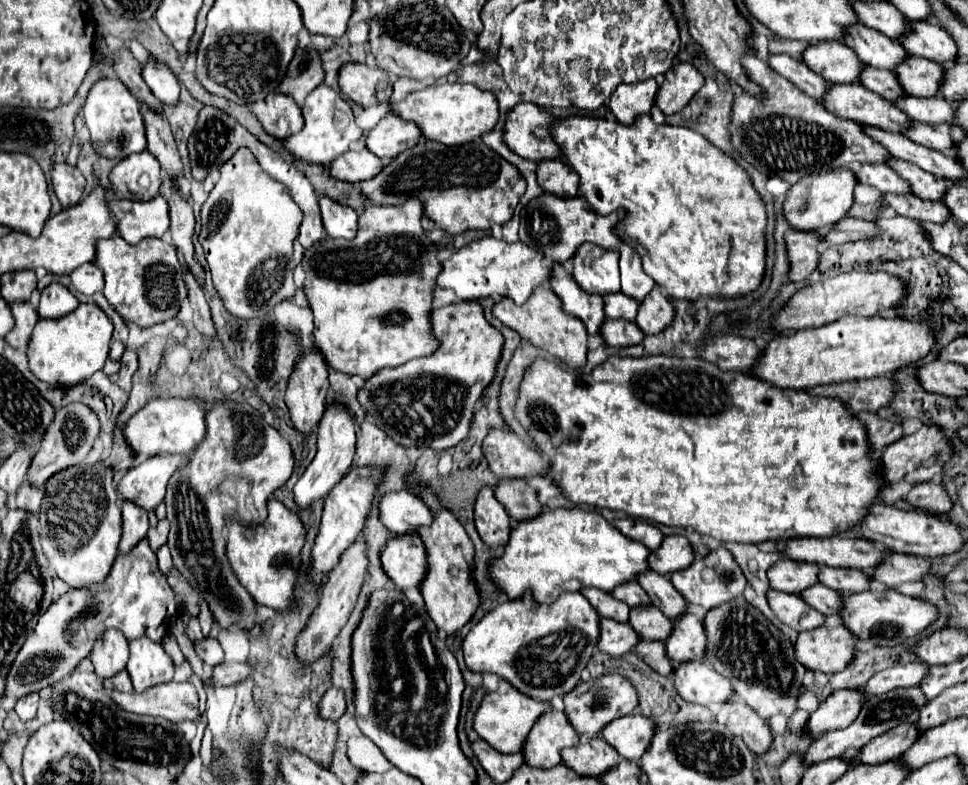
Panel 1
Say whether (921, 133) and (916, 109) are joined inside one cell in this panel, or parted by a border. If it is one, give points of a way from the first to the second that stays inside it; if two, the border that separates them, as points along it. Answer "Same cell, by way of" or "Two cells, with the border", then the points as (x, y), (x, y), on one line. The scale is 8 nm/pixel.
Two cells, with the border (913, 121), (926, 124), (946, 123), (951, 125)

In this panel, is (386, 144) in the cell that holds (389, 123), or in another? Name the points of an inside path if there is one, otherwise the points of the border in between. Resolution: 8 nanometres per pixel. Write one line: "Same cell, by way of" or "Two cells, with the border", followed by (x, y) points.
Same cell, by way of (396, 134)

